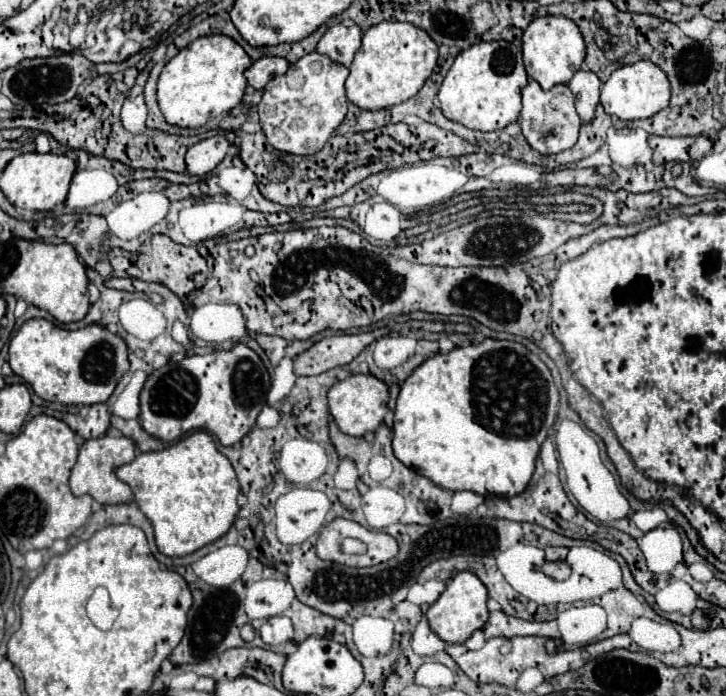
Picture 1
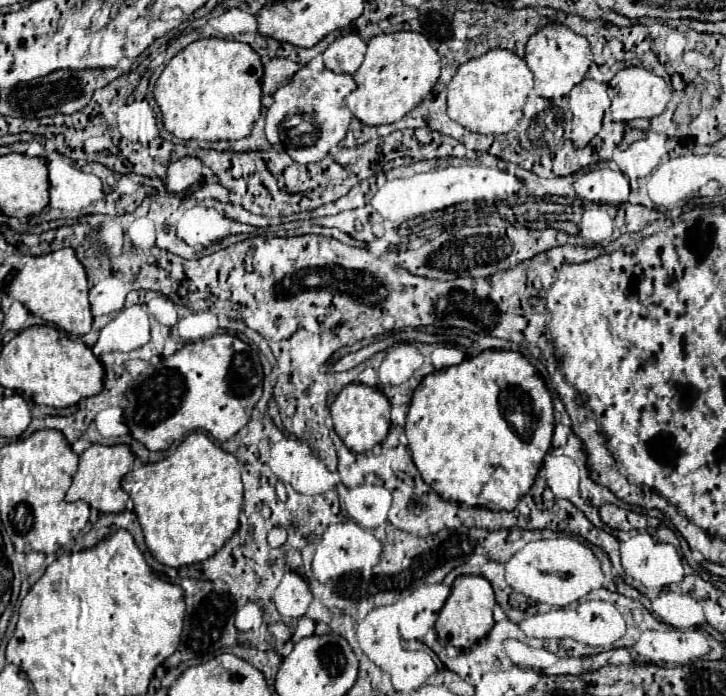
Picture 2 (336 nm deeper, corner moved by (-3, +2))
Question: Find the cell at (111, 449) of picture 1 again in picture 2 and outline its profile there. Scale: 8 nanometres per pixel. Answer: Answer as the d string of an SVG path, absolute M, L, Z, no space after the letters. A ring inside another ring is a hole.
M92 444L86 452L78 456L78 470L72 476L72 484L66 492L66 502L76 502L82 500L90 504L90 508L100 510L100 514L114 514L122 512L126 506L128 496L120 490L120 480L134 468L134 458L128 452L126 446L116 444L116 446L102 446L102 444Z

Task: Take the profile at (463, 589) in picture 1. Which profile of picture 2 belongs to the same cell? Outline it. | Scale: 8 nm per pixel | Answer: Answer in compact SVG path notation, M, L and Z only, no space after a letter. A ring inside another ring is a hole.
M458 576L434 624L440 642L454 648L472 648L494 626L492 606L494 606L494 594L492 594L490 584L482 576Z

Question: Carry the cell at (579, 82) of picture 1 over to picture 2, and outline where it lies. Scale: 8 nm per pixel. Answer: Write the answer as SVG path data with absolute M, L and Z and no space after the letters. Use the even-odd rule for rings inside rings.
M582 80L570 90L568 104L572 112L570 142L582 148L600 132L602 116L610 108L608 88L596 80Z

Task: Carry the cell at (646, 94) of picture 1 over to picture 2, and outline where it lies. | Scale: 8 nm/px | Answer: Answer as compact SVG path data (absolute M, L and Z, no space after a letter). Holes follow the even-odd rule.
M630 66L614 74L614 78L608 82L608 94L612 100L610 114L614 122L628 122L636 118L654 118L664 112L666 104L672 100L672 88L660 78L654 76L652 72L640 68L640 66Z

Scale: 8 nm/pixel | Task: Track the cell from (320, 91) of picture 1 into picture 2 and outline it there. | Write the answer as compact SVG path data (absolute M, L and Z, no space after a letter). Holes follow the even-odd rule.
M304 66L300 68L292 80L278 88L274 94L272 94L272 106L268 108L268 114L266 114L266 140L270 142L272 148L280 150L280 152L286 152L294 162L298 164L310 164L310 162L320 162L322 158L326 158L326 154L330 152L330 148L338 146L340 140L346 136L348 132L348 126L350 126L350 120L352 120L352 112L344 106L344 98L356 88L354 80L350 74L338 74L338 72L332 72L332 70L312 70L310 66Z

